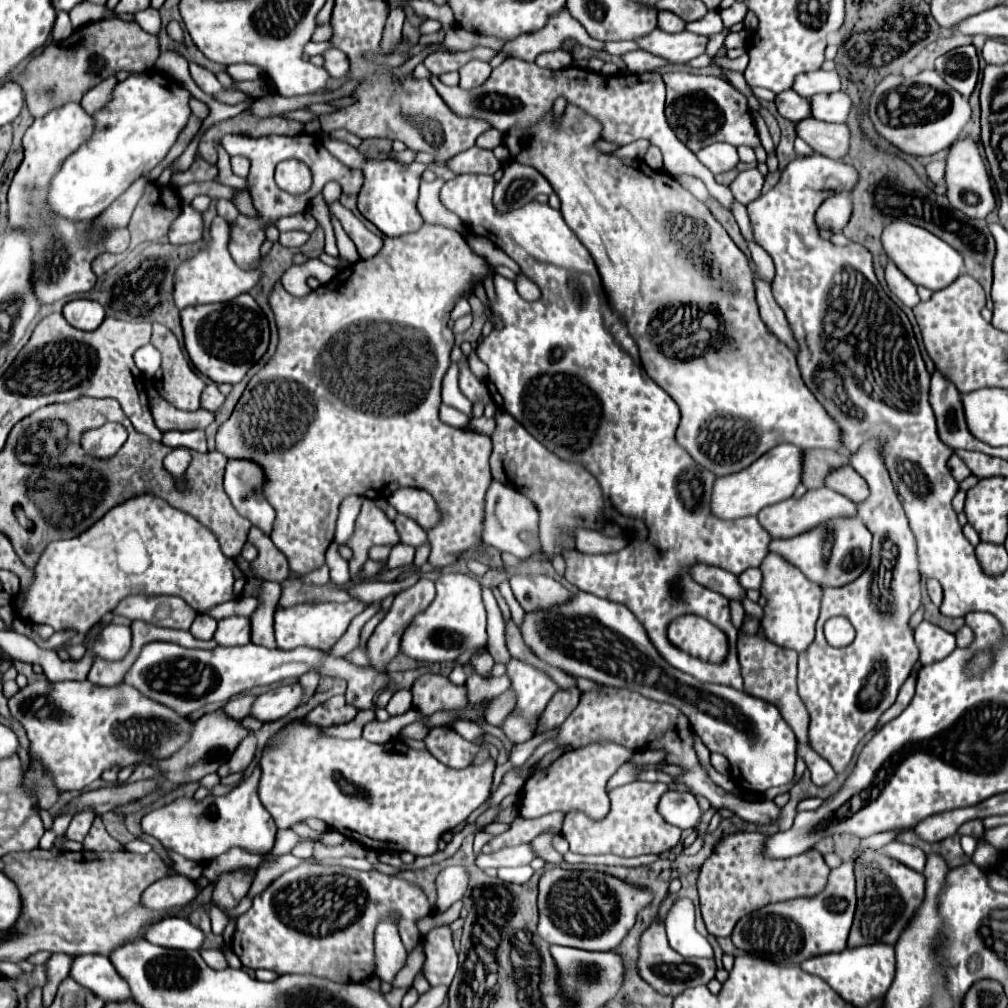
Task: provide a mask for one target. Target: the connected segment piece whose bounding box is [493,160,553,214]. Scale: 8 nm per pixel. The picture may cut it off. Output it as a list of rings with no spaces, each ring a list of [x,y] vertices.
[[[513,160],[505,166],[505,174],[495,186],[493,206],[501,214],[511,212],[535,200],[535,196],[539,194],[553,194],[553,188],[547,178],[539,170]]]

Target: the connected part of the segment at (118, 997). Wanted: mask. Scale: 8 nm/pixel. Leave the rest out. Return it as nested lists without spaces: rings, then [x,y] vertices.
[[[77,956],[71,978],[105,1002],[133,1000],[129,984],[117,974],[107,956]]]

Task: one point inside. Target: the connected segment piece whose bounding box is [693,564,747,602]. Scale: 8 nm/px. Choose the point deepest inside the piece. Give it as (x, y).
(717, 579)

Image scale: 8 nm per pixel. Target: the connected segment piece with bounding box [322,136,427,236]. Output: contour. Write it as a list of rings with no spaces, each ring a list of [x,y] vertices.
[[[325,136],[322,139],[322,144],[346,166],[363,170],[365,182],[363,182],[363,188],[361,188],[359,198],[357,198],[357,208],[369,222],[373,222],[385,236],[403,236],[403,234],[419,230],[419,226],[421,226],[421,214],[417,210],[419,179],[427,168],[426,164],[414,161],[403,166],[403,164],[398,164],[395,160],[389,160],[389,158],[365,162],[363,156],[352,156],[352,151],[358,150],[344,141]]]

